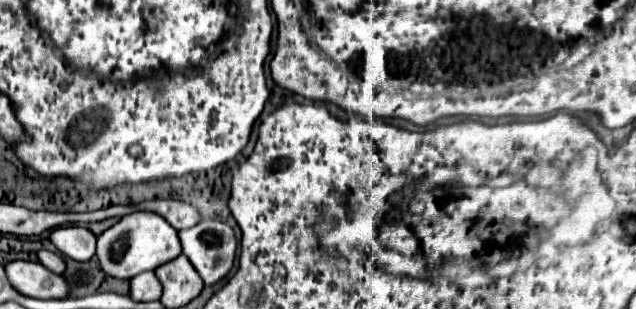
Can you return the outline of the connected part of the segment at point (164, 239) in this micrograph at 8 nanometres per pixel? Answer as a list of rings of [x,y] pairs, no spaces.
[[[134,212],[124,216],[112,228],[102,232],[96,244],[96,256],[104,274],[120,280],[130,280],[140,272],[156,270],[158,266],[178,258],[180,252],[178,232],[162,216],[152,212]]]

